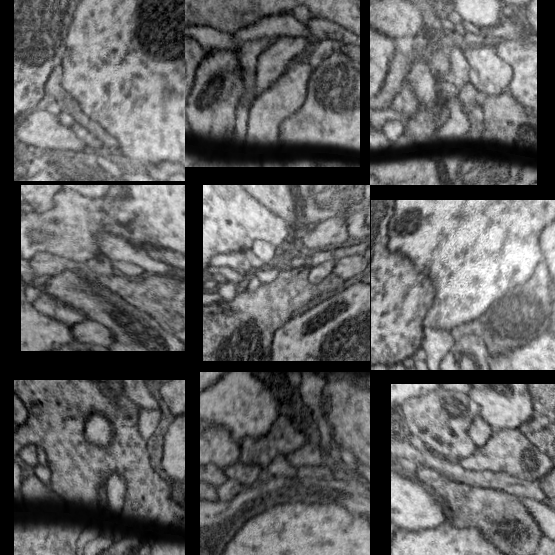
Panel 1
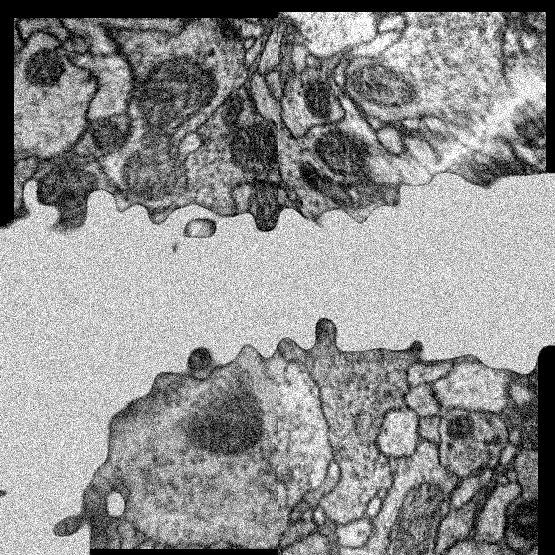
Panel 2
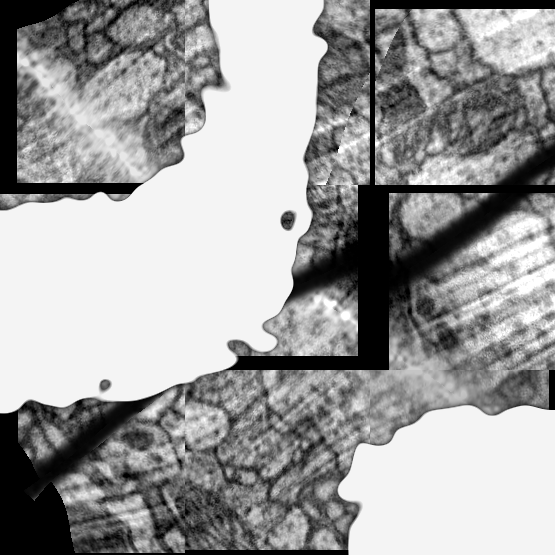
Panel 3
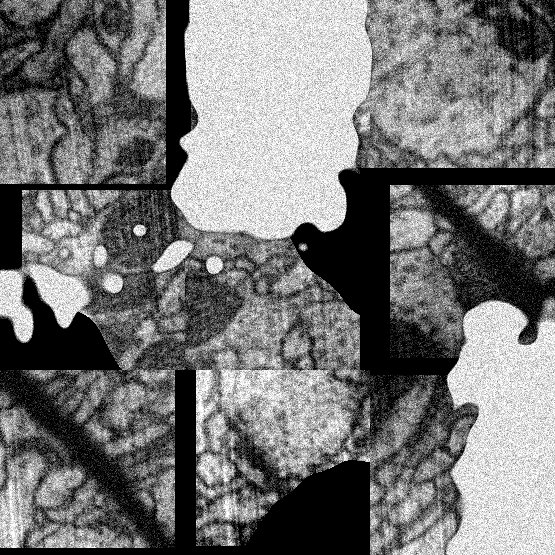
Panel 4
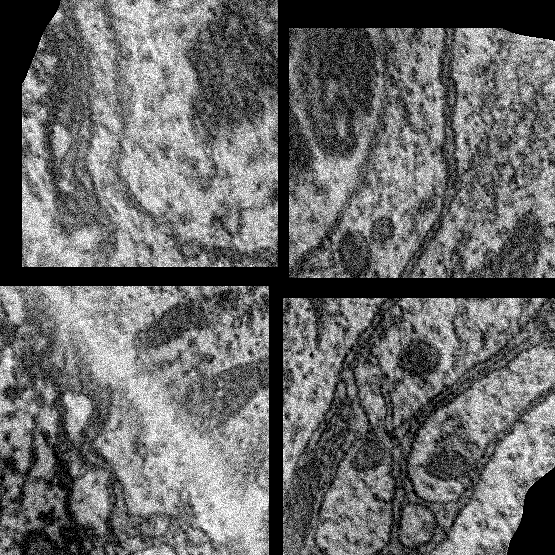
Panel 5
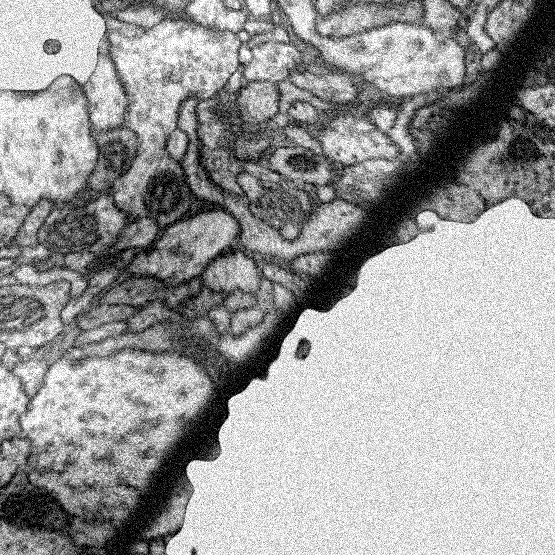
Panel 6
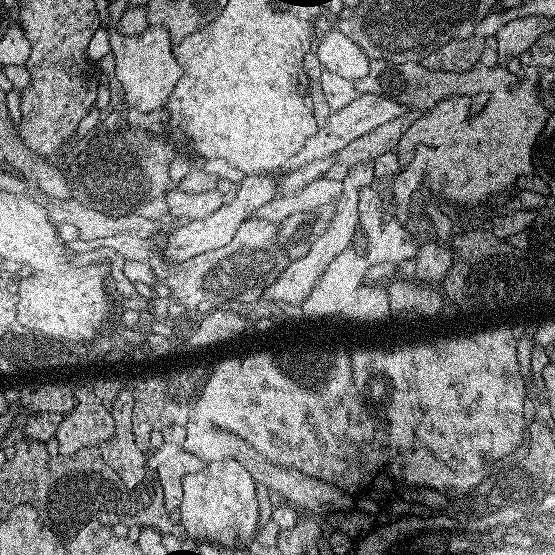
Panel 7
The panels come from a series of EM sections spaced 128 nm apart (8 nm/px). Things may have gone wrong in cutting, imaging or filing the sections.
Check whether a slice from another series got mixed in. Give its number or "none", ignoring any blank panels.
5

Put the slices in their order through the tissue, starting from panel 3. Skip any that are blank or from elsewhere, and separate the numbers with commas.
3, 2, 6, 1, 4, 7

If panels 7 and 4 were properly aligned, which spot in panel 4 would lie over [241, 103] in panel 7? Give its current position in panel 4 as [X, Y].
[281, 388]

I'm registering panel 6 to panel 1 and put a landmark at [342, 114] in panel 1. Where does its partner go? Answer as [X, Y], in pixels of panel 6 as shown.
[37, 108]

